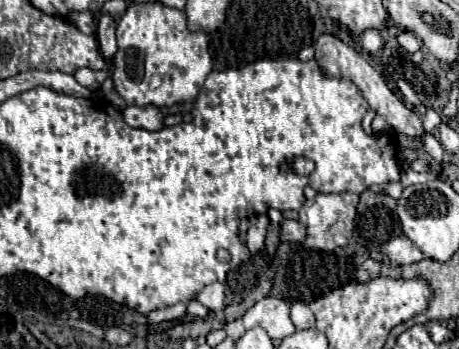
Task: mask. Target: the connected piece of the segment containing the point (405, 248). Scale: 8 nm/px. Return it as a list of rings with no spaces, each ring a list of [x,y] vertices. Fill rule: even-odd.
[[[407,236],[391,238],[385,244],[385,254],[389,256],[389,260],[393,264],[413,264],[413,262],[419,262],[425,258],[423,252]]]

